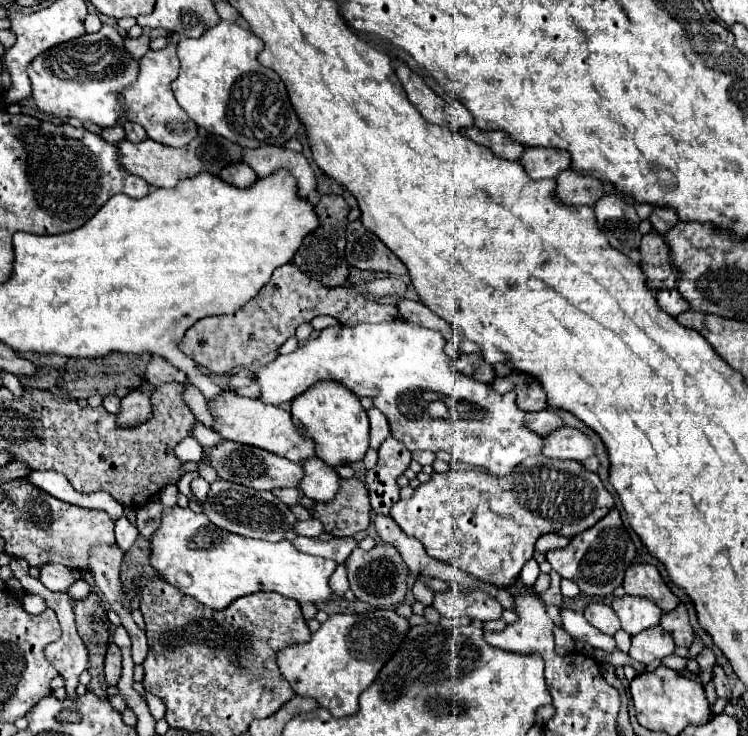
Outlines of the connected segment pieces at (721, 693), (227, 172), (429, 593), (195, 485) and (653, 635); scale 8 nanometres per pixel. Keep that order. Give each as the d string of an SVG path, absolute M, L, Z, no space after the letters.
M719 664L713 666L713 684L715 684L715 692L719 698L729 698L731 696L731 686L729 686L729 678L723 672L723 668Z
M235 162L235 166L225 166L219 172L219 178L229 182L229 184L235 184L239 188L247 188L257 180L255 172L245 162Z
M415 582L415 586L413 586L413 596L415 596L415 600L417 602L421 602L421 604L425 604L425 606L431 606L431 602L433 602L433 590L429 590L425 584L421 584L421 582Z
M197 476L197 478L193 478L193 480L191 480L191 492L193 492L193 496L195 496L199 502L203 502L203 500L207 498L209 484L207 484L201 476Z
M651 626L633 636L629 656L641 664L651 664L653 660L661 660L673 654L673 650L673 638L661 626Z

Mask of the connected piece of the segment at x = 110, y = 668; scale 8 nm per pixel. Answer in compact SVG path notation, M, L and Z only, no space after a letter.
M109 644L105 658L105 678L109 686L117 686L121 678L121 650L117 644Z

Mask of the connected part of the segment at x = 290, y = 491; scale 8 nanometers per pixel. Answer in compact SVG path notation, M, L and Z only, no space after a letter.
M283 488L283 490L271 490L281 502L285 502L287 506L295 506L299 500L299 490L297 488Z

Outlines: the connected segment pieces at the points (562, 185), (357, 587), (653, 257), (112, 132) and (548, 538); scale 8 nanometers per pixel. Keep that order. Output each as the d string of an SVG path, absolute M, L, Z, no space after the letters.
M563 170L557 182L557 194L567 206L593 206L603 196L603 186L597 178L579 174L575 170Z
M379 544L369 552L355 548L351 552L351 556L345 560L345 566L347 566L351 592L359 600L369 602L373 606L397 606L405 598L409 568L405 566L405 562L403 562L403 558L401 558L401 554L397 552L395 546Z
M649 232L641 238L641 270L645 274L645 282L651 290L671 290L675 288L677 272L669 260L669 248L661 234Z
M119 124L119 126L109 126L107 130L101 130L101 138L103 138L103 140L107 140L107 142L111 142L111 144L117 144L117 142L121 142L121 140L125 138L123 126Z
M543 534L543 536L537 540L535 550L541 552L541 554L545 554L545 552L549 552L549 550L553 550L553 548L565 548L567 544L569 544L569 540L567 540L565 536L559 536L559 534Z

